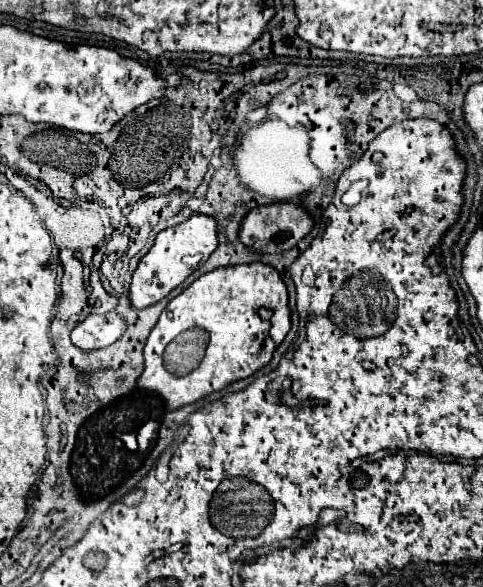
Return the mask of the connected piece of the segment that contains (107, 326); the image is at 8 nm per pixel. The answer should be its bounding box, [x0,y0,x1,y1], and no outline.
[72,311,124,351]

